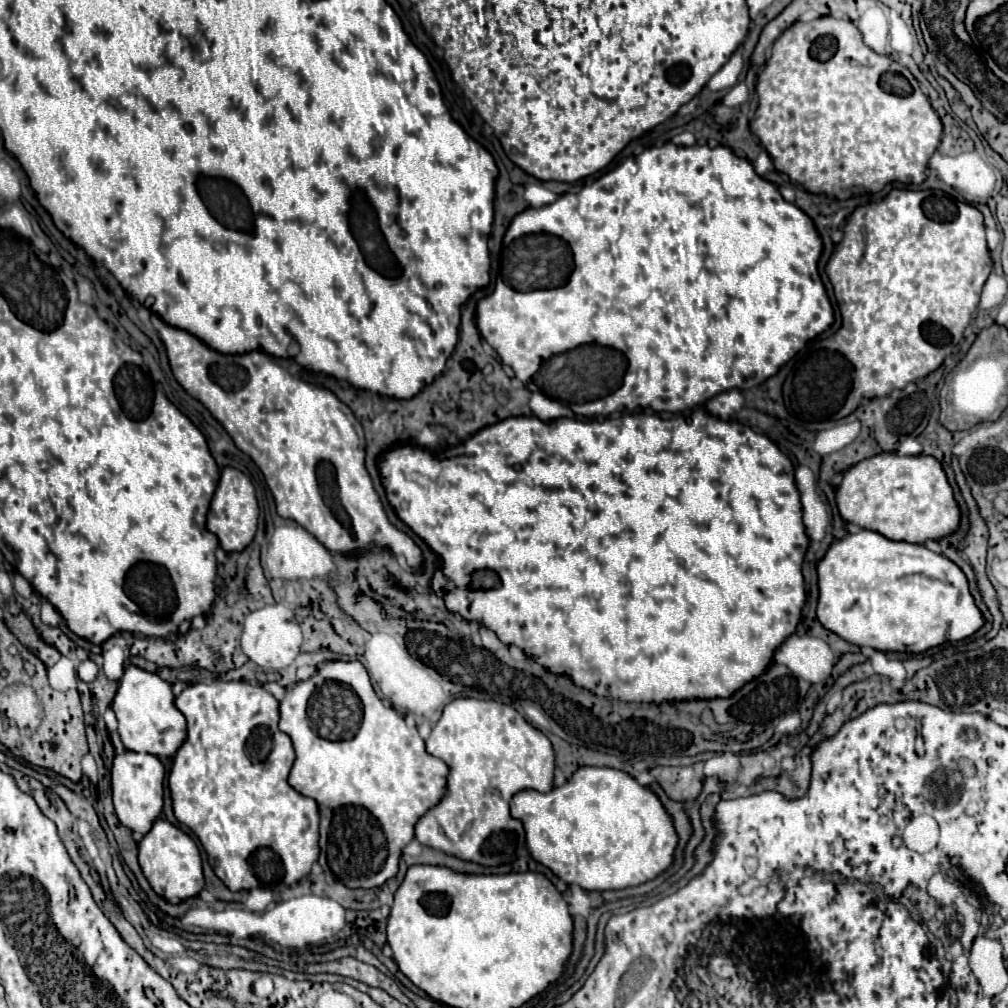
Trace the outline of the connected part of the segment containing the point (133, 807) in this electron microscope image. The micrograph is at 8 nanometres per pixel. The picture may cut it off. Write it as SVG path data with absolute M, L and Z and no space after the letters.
M124 751L114 757L112 765L112 799L120 823L132 831L148 833L154 819L162 811L164 795L164 767L156 755Z

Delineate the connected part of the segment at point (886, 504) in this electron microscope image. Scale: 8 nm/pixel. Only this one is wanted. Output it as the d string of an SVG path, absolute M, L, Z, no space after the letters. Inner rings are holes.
M886 453L886 455L874 455L870 459L864 459L862 463L856 463L842 477L842 483L836 491L836 505L846 523L854 523L862 529L876 531L892 541L924 543L926 539L942 539L944 535L952 533L960 523L960 509L954 501L946 473L942 471L940 461L936 461L930 455L900 457L896 453Z

